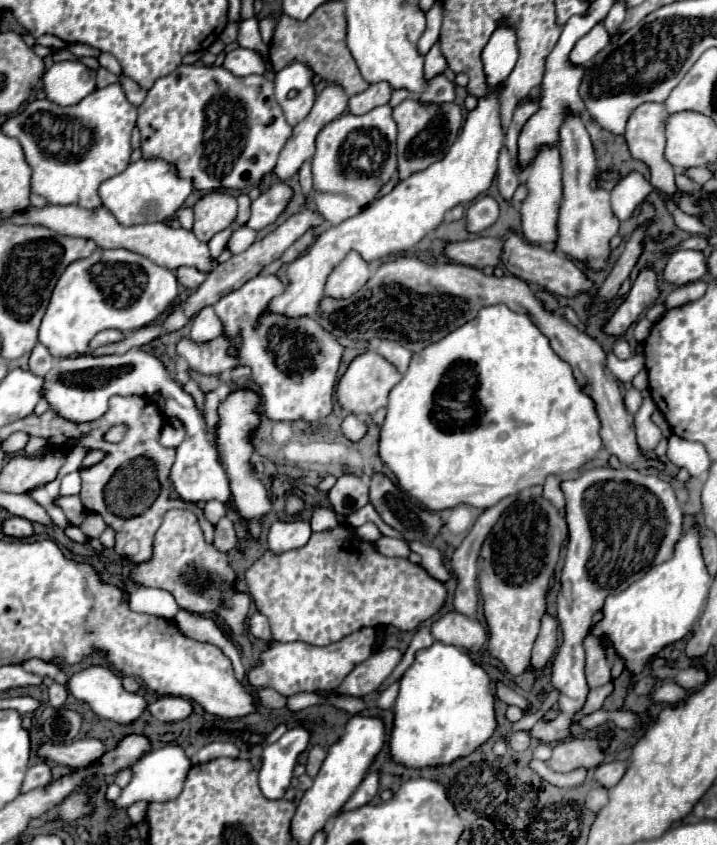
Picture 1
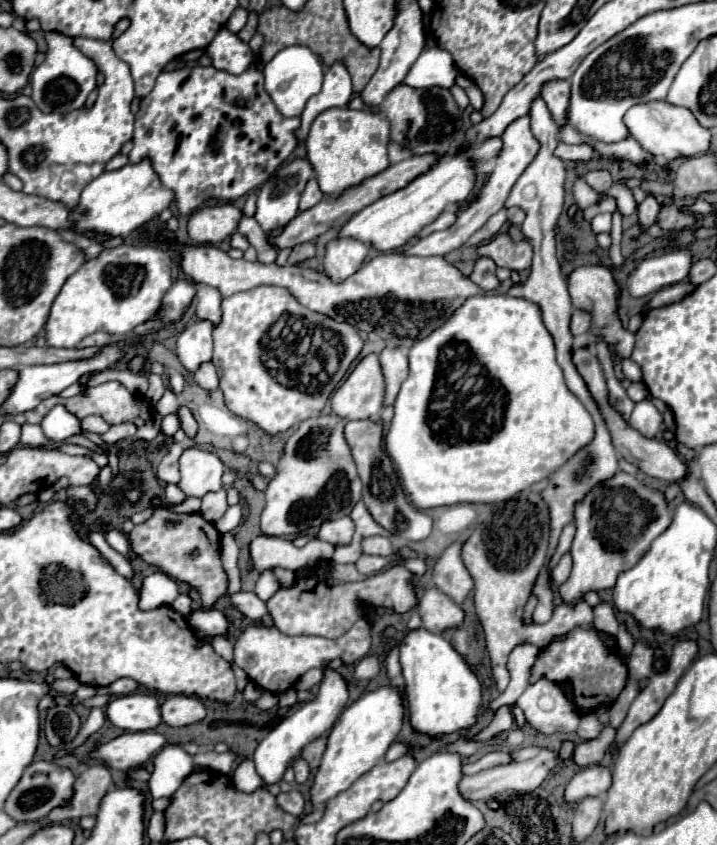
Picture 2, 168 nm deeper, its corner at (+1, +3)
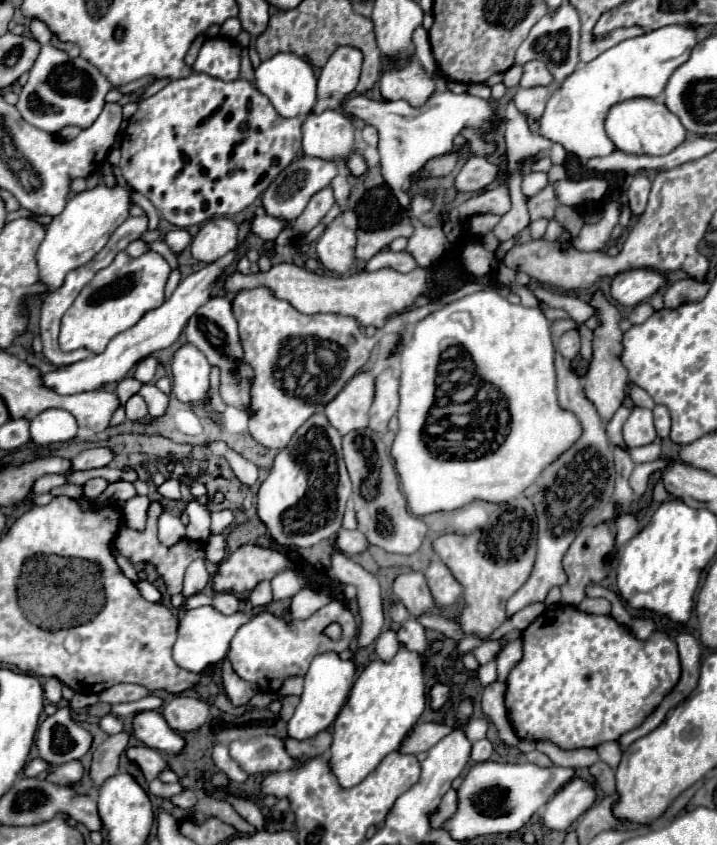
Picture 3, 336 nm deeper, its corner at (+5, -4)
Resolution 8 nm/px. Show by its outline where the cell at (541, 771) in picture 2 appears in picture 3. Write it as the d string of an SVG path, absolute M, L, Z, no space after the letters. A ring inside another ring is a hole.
M449 789L445 793L445 797L441 799L441 805L437 807L437 813L433 813L433 817L429 817L429 823L435 827L439 827L443 821L447 821L453 813L457 811L457 793L455 789Z

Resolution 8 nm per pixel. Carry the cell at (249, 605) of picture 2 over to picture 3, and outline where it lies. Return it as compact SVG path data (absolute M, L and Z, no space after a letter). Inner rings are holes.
M215 593L211 607L221 611L223 615L233 615L239 609L239 599L231 593Z

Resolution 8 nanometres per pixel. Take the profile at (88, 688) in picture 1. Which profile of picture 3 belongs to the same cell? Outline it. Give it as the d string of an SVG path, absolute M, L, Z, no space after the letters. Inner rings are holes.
M157 711L139 713L133 721L133 733L143 745L167 755L179 755L185 747L185 739L177 731L169 729L167 721Z

